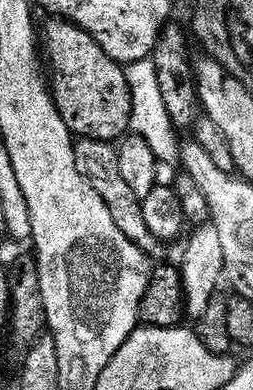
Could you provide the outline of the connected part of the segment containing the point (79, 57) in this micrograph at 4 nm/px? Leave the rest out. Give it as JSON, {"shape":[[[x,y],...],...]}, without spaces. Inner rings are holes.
{"shape":[[[59,17],[53,18],[51,22],[45,31],[43,28],[42,39],[43,42],[44,39],[48,42],[46,67],[50,72],[50,90],[62,121],[66,121],[73,136],[80,139],[97,139],[103,143],[112,143],[120,138],[123,140],[129,134],[132,125],[132,90],[125,68],[115,63],[98,45],[98,41],[94,41],[94,37],[76,23],[69,23],[68,20]]]}

